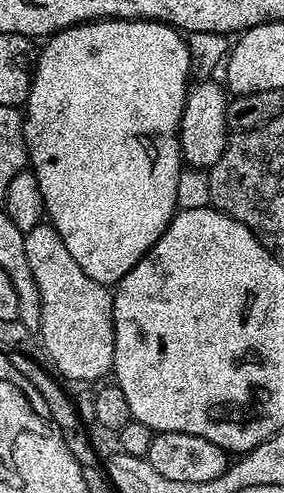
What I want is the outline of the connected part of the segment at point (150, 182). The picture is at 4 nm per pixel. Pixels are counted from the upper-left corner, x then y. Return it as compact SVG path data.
M88 21L84 25L75 25L61 33L52 34L43 45L36 58L32 86L22 113L30 169L38 179L38 187L42 187L47 220L56 228L58 235L62 235L62 243L66 243L70 255L78 259L78 267L82 267L82 271L86 271L90 279L112 287L152 250L154 243L158 243L158 239L178 212L176 196L182 170L180 120L190 88L188 73L192 69L192 56L188 53L187 40L171 25L164 25L161 21Z

